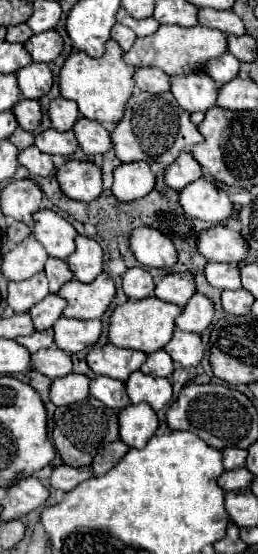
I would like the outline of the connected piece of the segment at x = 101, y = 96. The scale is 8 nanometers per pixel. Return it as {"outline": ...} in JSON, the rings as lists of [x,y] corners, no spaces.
{"outline":[[[109,40],[105,44],[105,54],[99,58],[91,58],[81,50],[73,50],[67,56],[65,64],[59,70],[59,92],[63,98],[77,102],[81,116],[101,124],[115,124],[121,120],[125,102],[133,94],[133,72],[135,68],[123,62],[123,50],[119,44],[115,40]]]}

